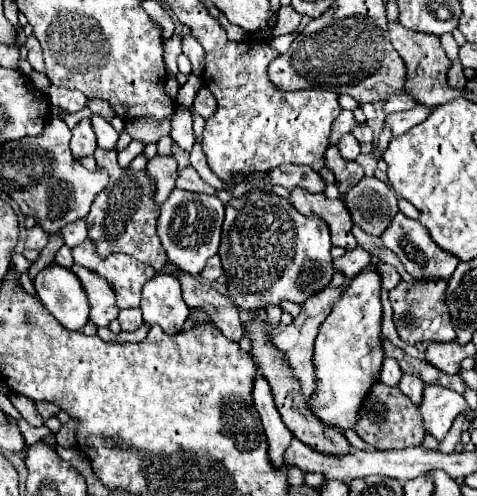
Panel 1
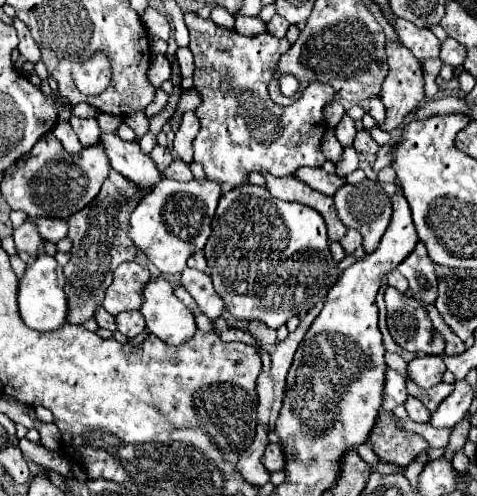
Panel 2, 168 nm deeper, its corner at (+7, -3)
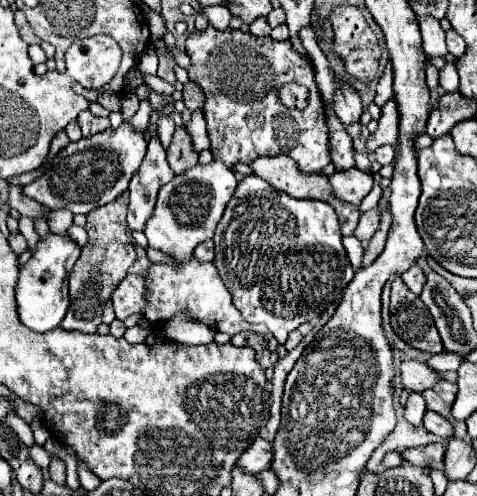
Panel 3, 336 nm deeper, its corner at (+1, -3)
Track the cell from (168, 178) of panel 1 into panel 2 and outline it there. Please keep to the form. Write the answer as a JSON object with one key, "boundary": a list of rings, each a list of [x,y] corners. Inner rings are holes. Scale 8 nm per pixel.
{"boundary":[[[155,145],[155,149],[151,151],[149,157],[153,159],[153,163],[155,163],[157,169],[161,171],[161,175],[163,175],[163,171],[165,171],[165,167],[169,167],[169,163],[173,163],[173,155],[171,155],[171,151],[165,149],[165,147],[159,147],[159,145]]]}

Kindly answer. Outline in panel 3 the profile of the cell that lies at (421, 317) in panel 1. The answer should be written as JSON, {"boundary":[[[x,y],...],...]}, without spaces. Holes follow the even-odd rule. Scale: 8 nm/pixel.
{"boundary":[[[401,277],[391,283],[391,327],[411,347],[425,353],[441,353],[443,343],[425,303],[407,289]]]}

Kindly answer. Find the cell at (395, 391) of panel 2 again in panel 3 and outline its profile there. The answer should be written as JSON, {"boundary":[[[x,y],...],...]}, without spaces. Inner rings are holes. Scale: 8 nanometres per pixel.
{"boundary":[[[411,393],[409,401],[405,405],[405,419],[413,425],[413,427],[423,427],[423,415],[425,415],[427,407],[425,407],[425,399],[421,393]]]}

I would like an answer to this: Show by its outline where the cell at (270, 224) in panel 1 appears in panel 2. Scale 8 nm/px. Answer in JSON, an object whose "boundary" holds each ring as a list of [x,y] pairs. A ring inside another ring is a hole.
{"boundary":[[[243,185],[221,195],[213,217],[213,231],[205,245],[205,257],[213,287],[223,297],[227,311],[239,321],[259,319],[273,329],[285,325],[293,315],[305,315],[315,303],[325,301],[329,289],[339,279],[337,263],[329,253],[323,217],[311,207],[275,199],[265,187],[257,185]]]}

